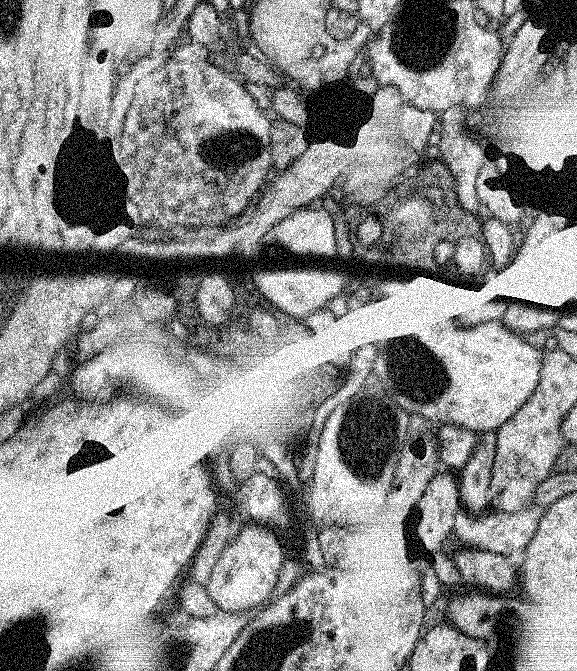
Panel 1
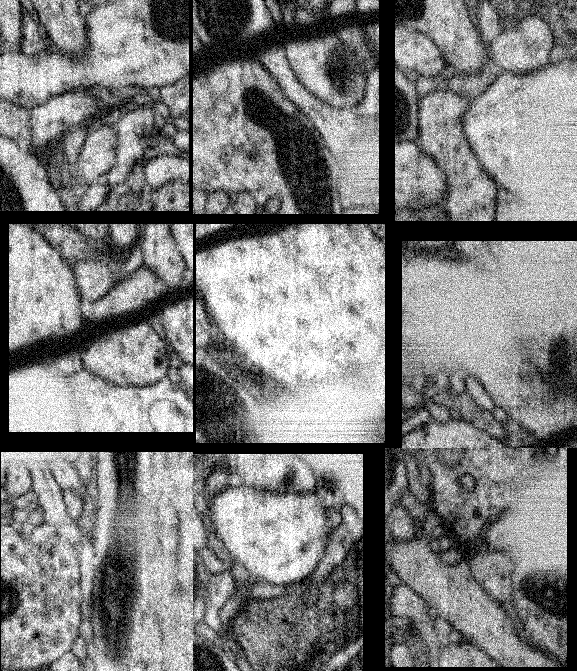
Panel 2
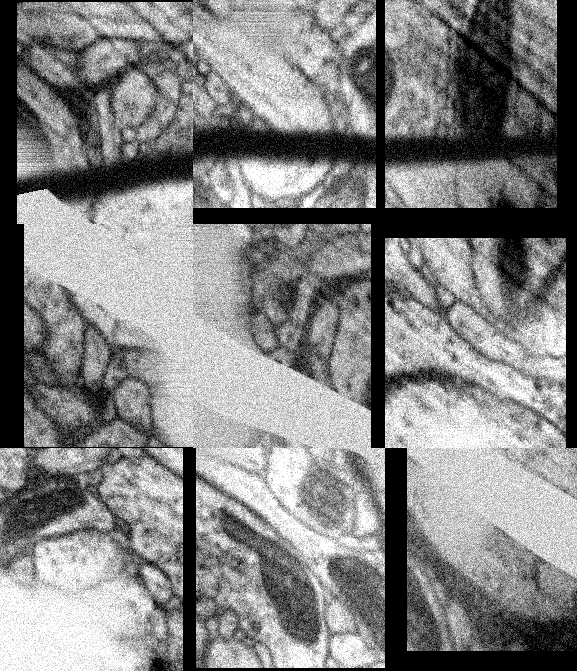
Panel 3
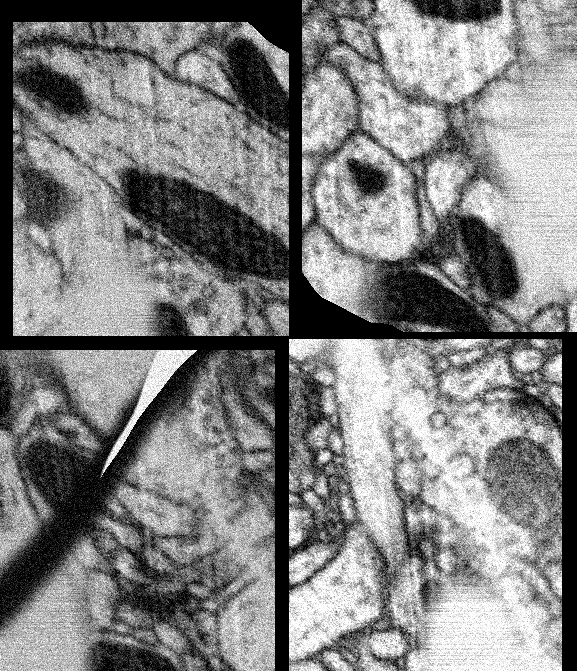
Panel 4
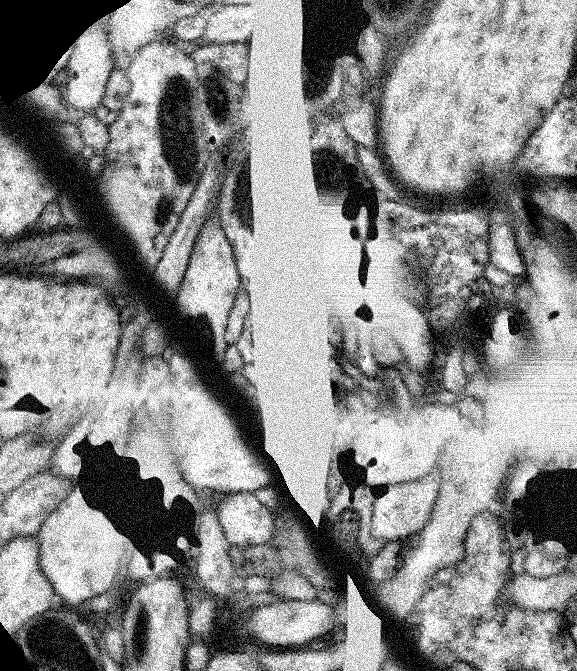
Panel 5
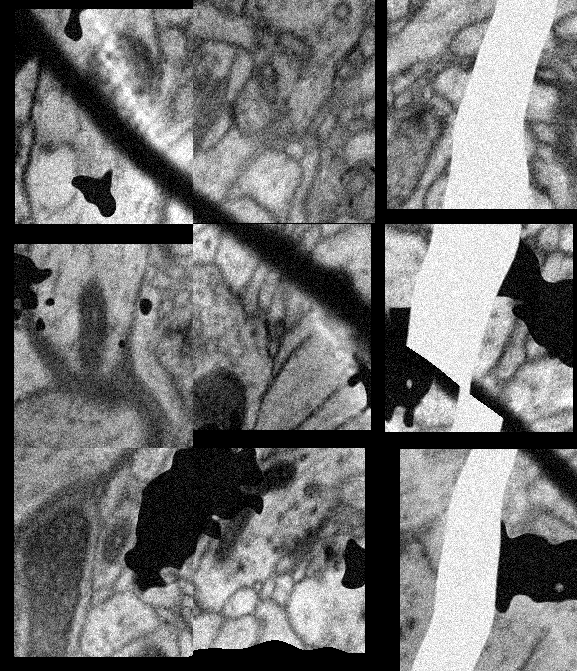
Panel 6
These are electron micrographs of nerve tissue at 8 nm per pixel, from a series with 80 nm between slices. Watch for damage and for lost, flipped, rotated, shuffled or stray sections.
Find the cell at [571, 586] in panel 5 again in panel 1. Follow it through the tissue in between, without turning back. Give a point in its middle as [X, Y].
[290, 106]

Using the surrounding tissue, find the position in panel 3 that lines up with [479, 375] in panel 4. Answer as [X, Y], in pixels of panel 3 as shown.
[357, 0]

